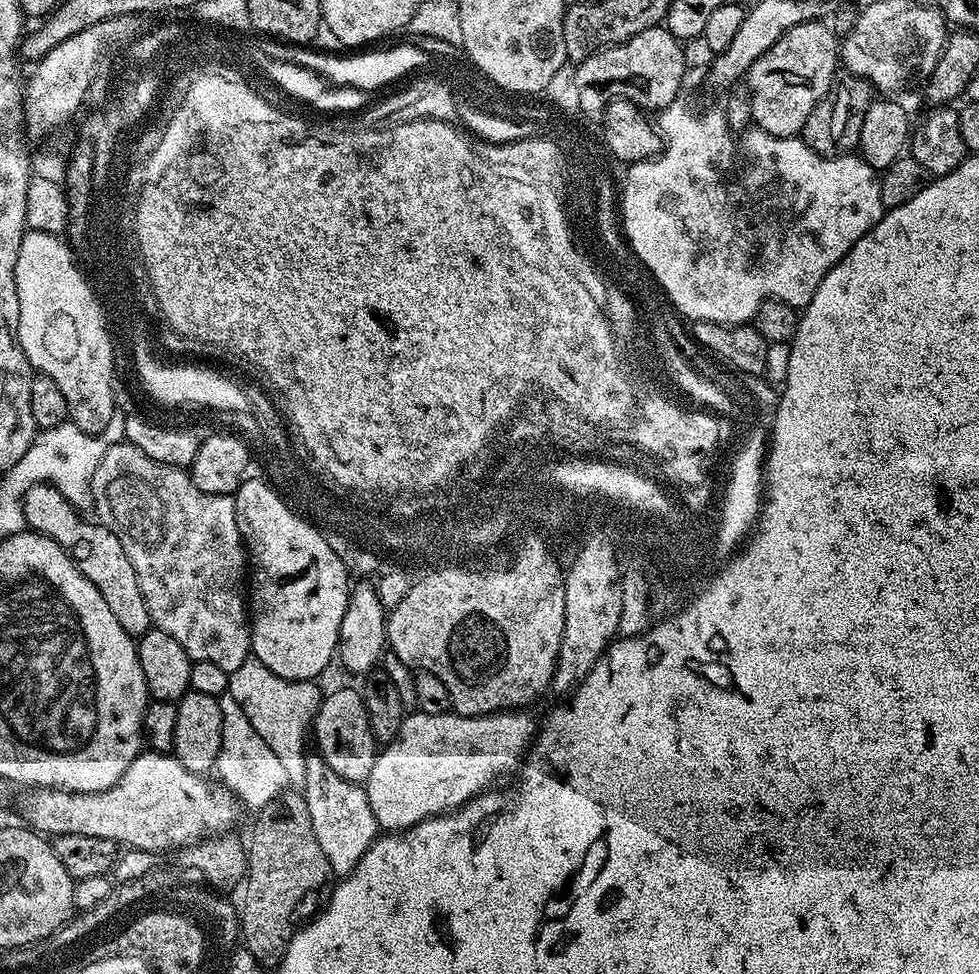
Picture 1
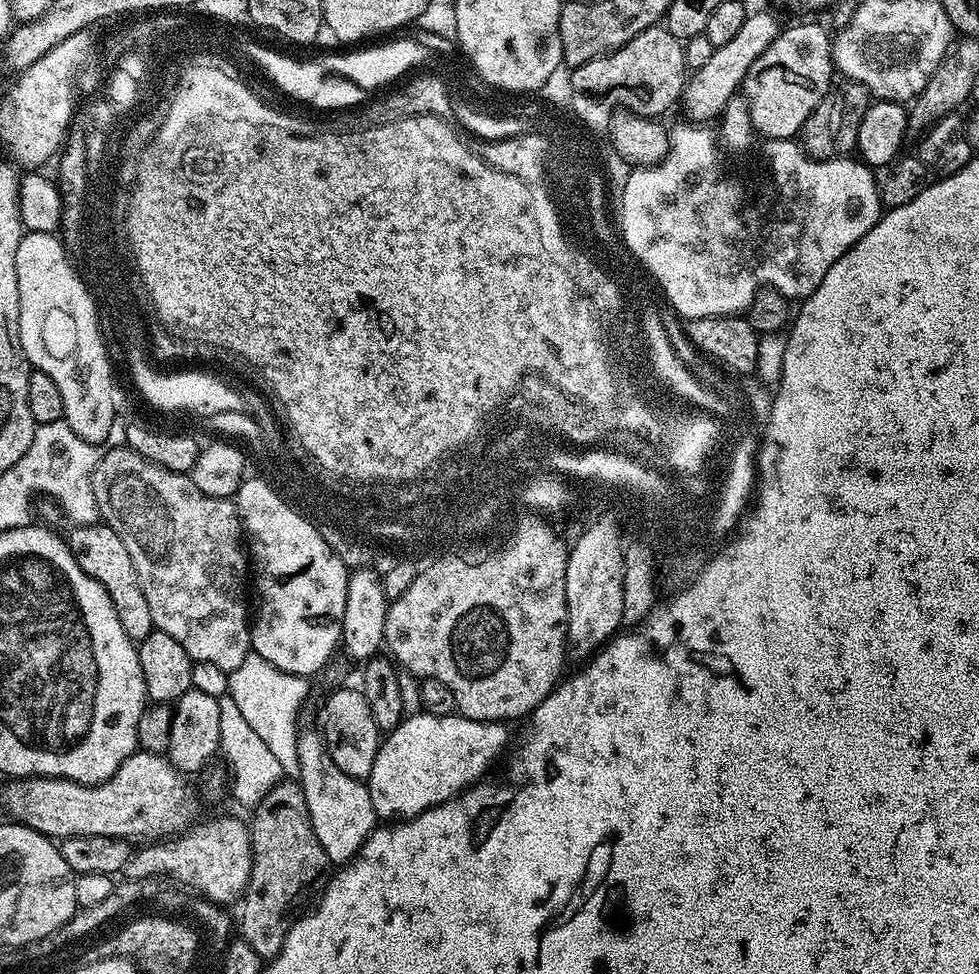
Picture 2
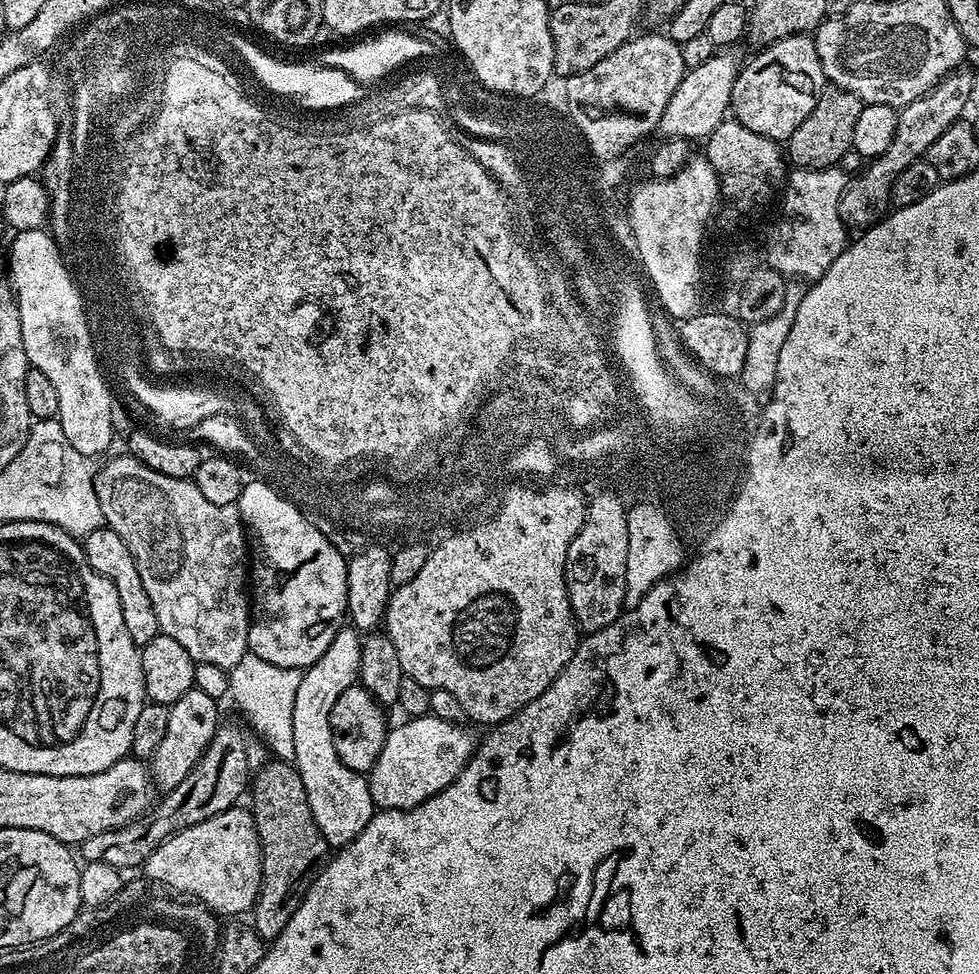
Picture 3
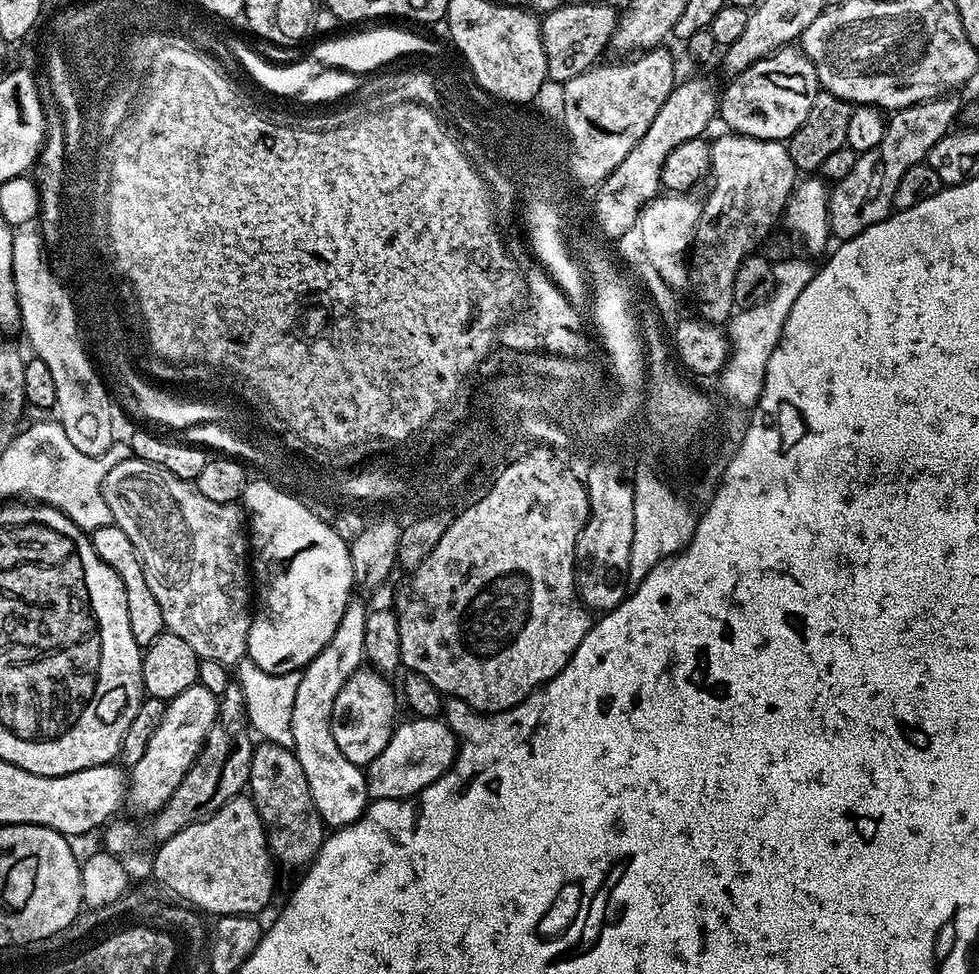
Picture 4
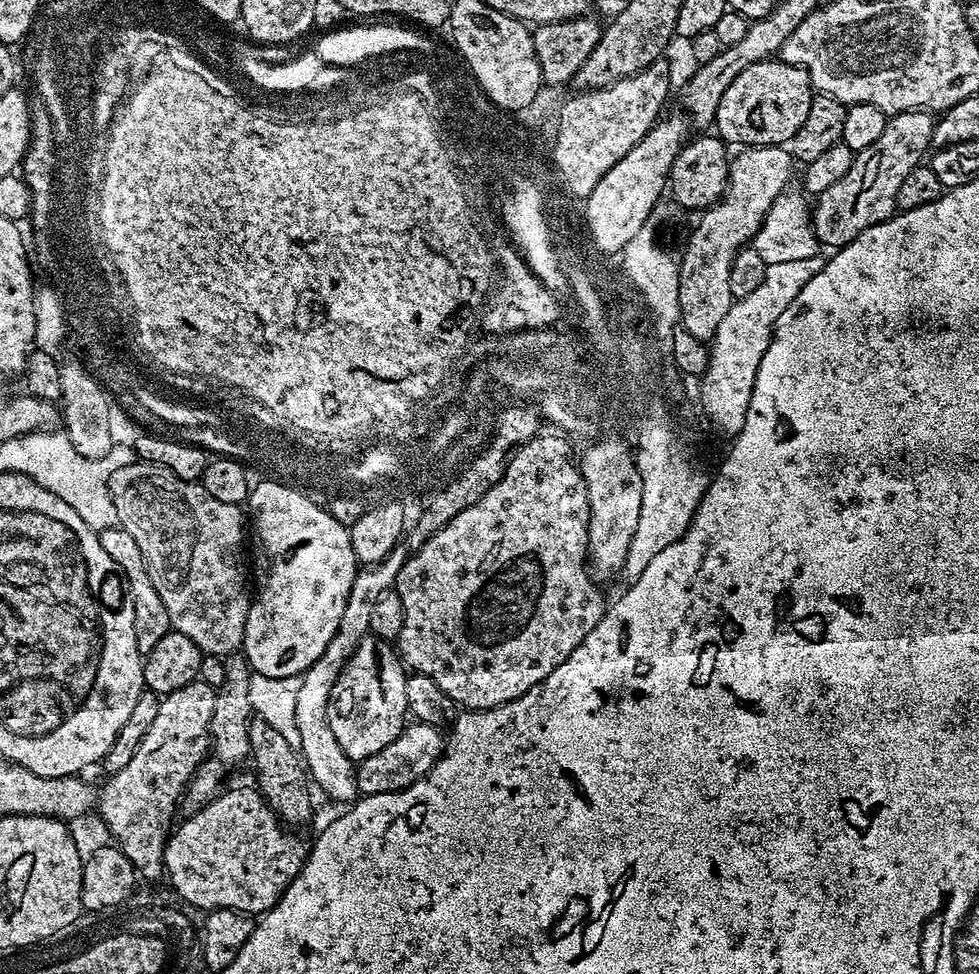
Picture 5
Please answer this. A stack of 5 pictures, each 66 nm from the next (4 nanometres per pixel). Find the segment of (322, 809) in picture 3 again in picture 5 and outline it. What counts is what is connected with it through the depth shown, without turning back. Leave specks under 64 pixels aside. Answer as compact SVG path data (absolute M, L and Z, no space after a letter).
M397 546L390 550L378 563L357 571L354 582L350 586L350 598L346 598L346 610L342 610L342 619L338 622L338 630L334 630L334 638L322 654L318 654L318 662L314 662L302 674L302 687L298 690L298 703L294 709L294 716L298 718L298 751L307 767L311 783L317 789L321 788L332 800L357 799L356 770L353 761L338 746L333 732L330 731L328 717L328 703L330 690L334 690L334 682L338 682L338 674L346 666L346 662L354 654L354 650L362 642L362 638L369 635L370 613L382 594L382 590L394 587L402 566L410 555L409 549Z

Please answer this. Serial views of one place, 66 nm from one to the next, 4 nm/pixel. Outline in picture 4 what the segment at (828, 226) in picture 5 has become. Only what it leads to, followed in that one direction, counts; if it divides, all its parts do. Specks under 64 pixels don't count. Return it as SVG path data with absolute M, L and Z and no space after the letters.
M954 96L936 97L927 100L926 103L912 104L910 107L893 111L885 123L882 141L878 142L872 150L861 153L853 164L852 168L831 187L828 198L828 224L831 226L832 236L839 241L846 241L856 237L862 230L876 225L893 211L893 198L898 188L899 179L907 170L914 165L923 163L939 138L951 131L962 112L961 101L954 99Z

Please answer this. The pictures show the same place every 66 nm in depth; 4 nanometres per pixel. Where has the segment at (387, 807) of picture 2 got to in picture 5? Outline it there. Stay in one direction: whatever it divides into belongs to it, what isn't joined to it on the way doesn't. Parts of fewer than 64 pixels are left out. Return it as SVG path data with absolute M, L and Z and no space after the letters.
M419 722L409 723L404 731L398 734L398 738L390 742L390 746L378 750L378 754L370 754L370 758L355 765L357 793L360 796L373 796L410 787L436 765L441 752L444 751L445 743L441 729Z

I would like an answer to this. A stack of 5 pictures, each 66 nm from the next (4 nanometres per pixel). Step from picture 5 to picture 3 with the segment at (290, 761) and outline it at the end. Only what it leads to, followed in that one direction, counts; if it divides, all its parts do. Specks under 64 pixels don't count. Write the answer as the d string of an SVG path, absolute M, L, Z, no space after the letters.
M269 759L251 781L251 796L250 811L258 830L262 854L262 884L254 909L254 927L265 942L271 942L286 930L286 922L294 918L294 910L298 910L304 901L310 881L329 855L330 845L318 830L314 814L310 814L306 786L302 786L295 763Z

